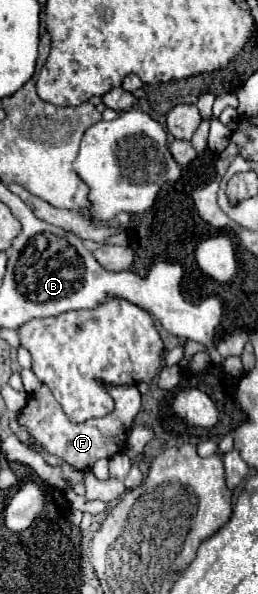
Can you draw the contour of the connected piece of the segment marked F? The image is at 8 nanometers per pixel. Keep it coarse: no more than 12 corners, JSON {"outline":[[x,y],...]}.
{"outline":[[136,385],[106,387],[114,411],[72,423],[48,387],[20,425],[80,471],[124,451],[140,411]]}

